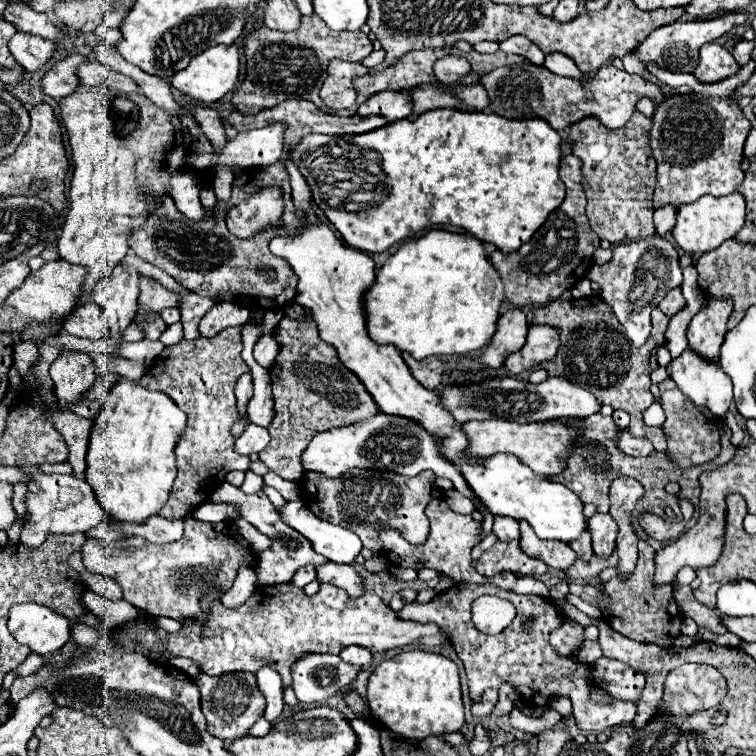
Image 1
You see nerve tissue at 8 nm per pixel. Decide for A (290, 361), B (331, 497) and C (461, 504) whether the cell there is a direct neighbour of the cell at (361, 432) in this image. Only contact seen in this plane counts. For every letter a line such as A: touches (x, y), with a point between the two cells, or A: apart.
A: touches (326, 431)
B: touches (372, 468)
C: touches (466, 496)

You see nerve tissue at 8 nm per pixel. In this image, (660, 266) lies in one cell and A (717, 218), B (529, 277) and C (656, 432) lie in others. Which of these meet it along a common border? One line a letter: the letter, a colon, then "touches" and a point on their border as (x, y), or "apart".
A: touches (675, 245)
B: touches (588, 269)
C: touches (649, 332)

